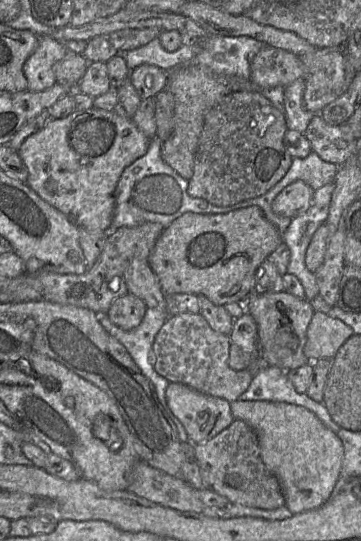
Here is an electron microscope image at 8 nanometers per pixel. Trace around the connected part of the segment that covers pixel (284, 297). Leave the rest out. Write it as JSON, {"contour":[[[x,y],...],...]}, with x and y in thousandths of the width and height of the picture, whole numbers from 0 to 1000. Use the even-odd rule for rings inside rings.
{"contour":[[[792,536],[726,543],[698,540],[679,553],[676,566],[698,582],[715,604],[720,660],[726,647],[770,643],[778,677],[795,684],[834,678],[859,669],[839,651],[850,627],[850,606],[873,577],[853,555],[831,553]],[[773,586],[778,586],[781,595],[762,595],[762,590],[773,590]]]}

